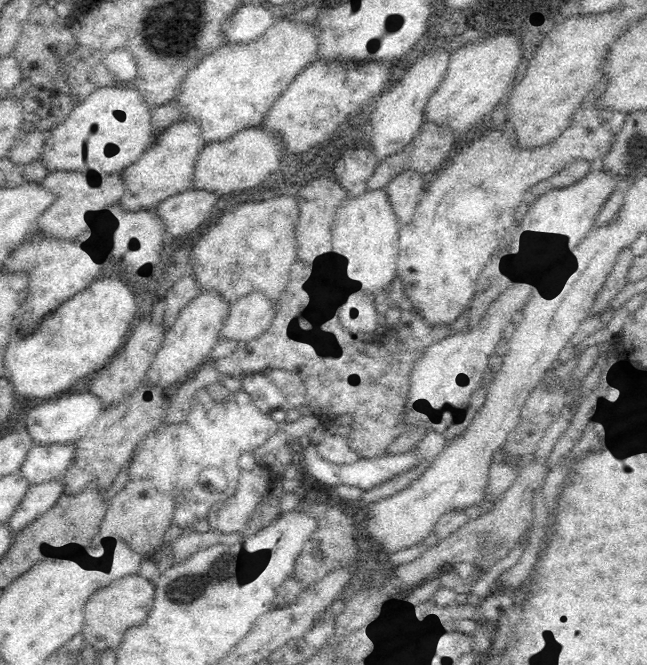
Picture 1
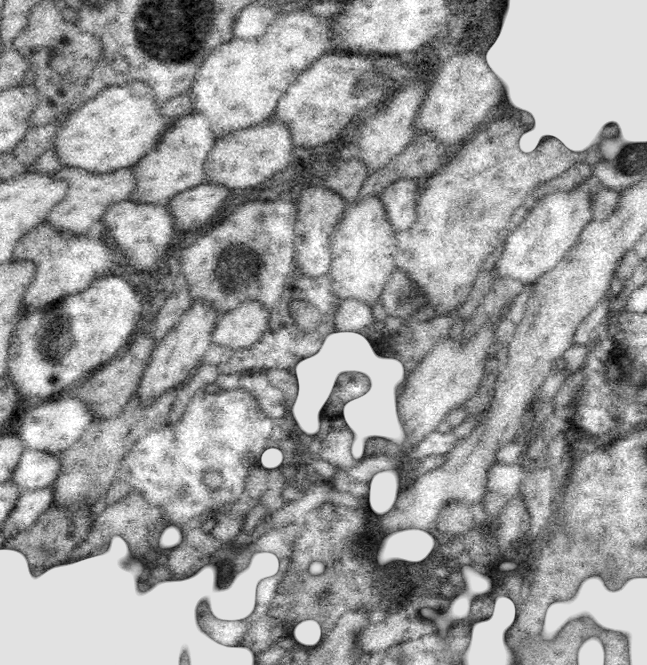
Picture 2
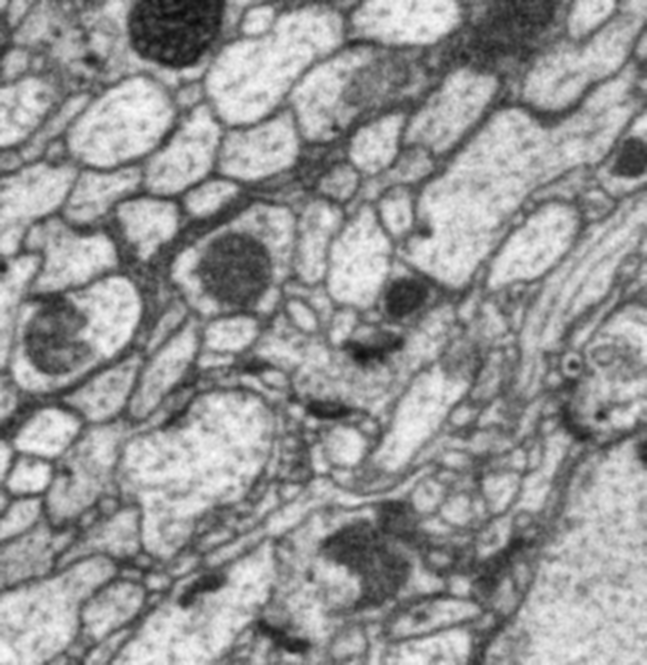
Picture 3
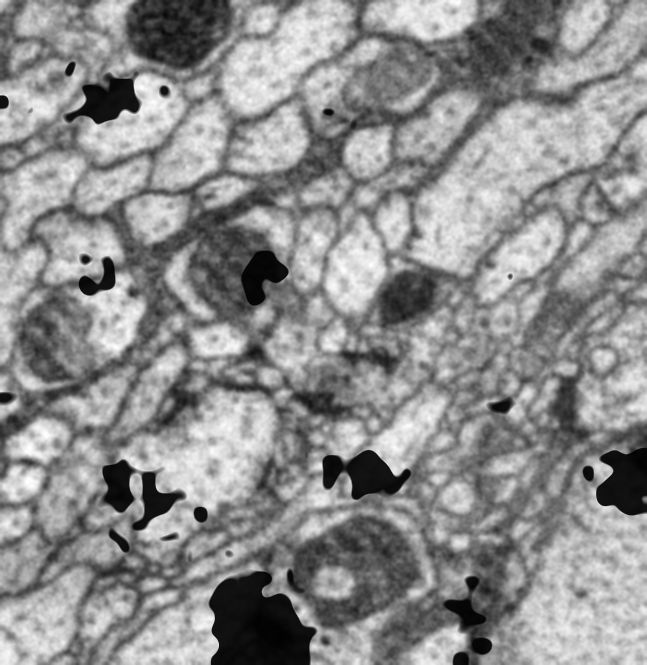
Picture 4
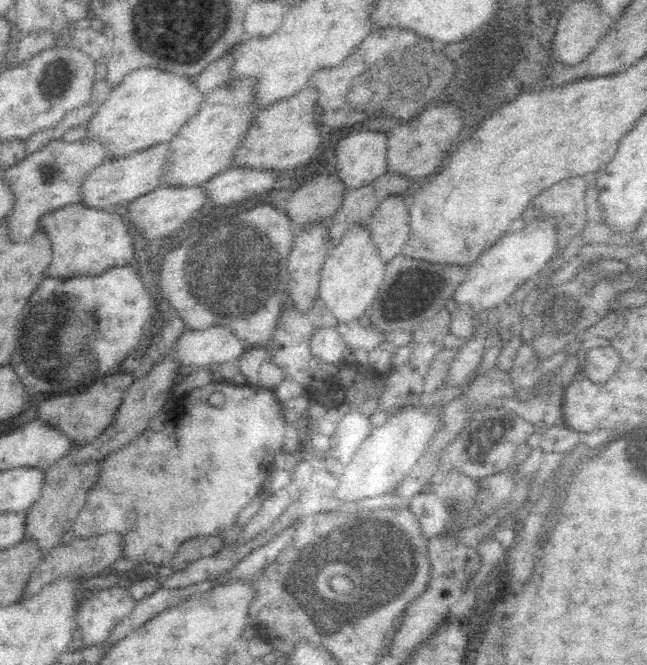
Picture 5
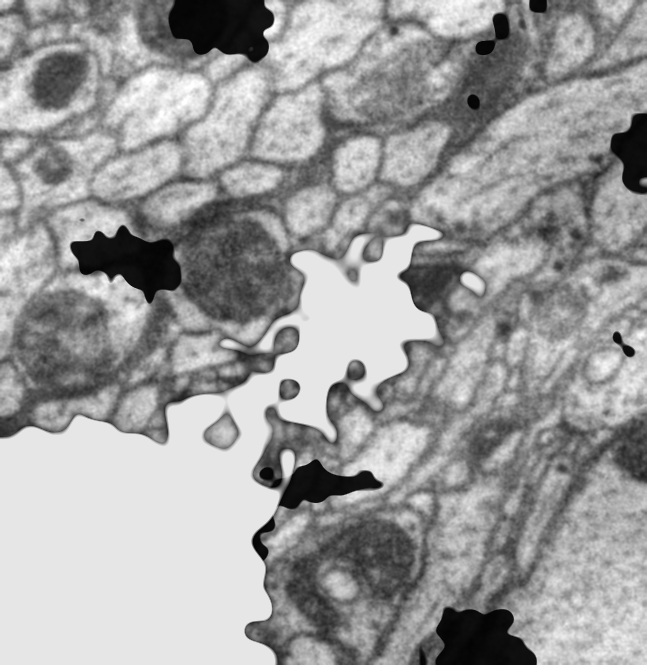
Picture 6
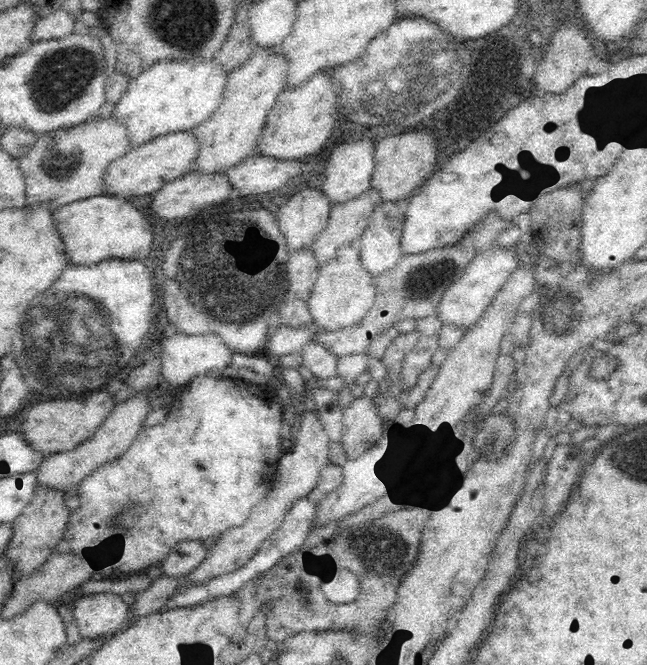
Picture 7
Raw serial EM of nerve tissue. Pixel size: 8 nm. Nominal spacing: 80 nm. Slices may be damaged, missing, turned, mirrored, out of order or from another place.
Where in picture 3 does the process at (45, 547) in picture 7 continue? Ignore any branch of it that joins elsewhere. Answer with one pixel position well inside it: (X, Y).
(83, 471)

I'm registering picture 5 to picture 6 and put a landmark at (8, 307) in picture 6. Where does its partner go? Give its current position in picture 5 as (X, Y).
(8, 307)

